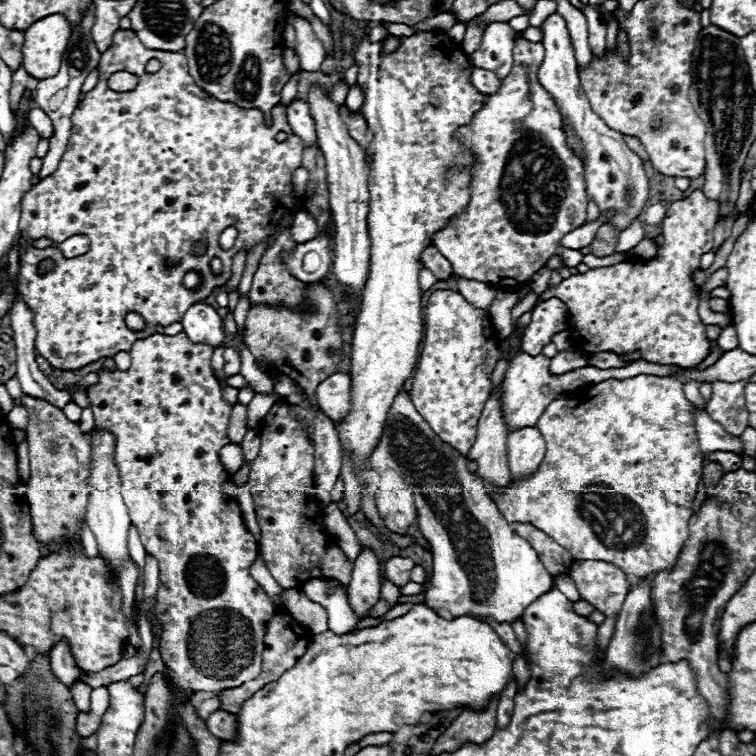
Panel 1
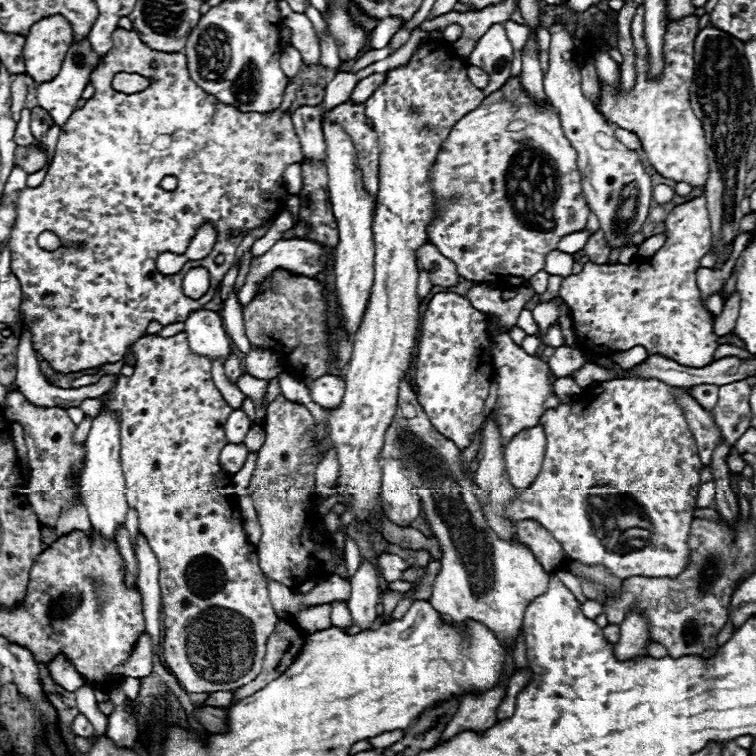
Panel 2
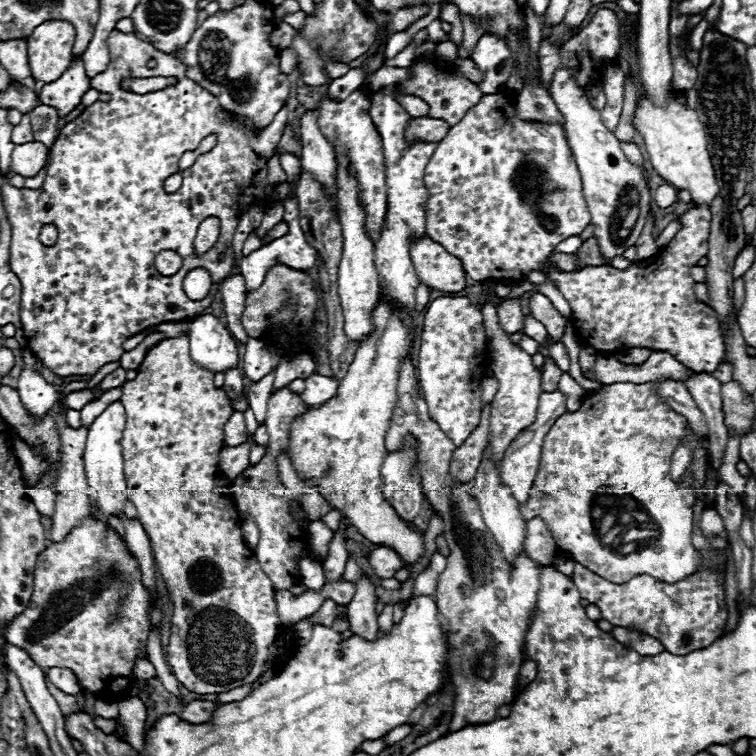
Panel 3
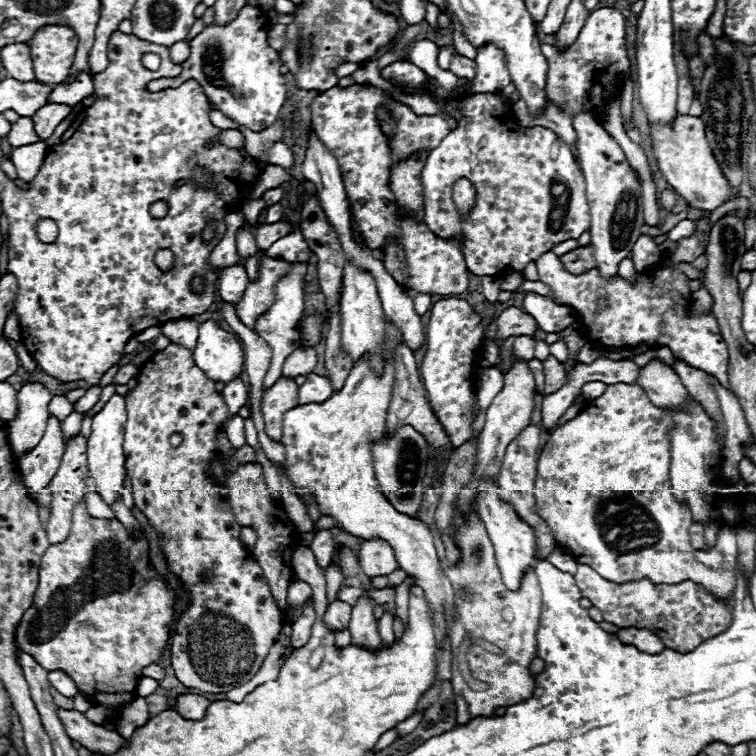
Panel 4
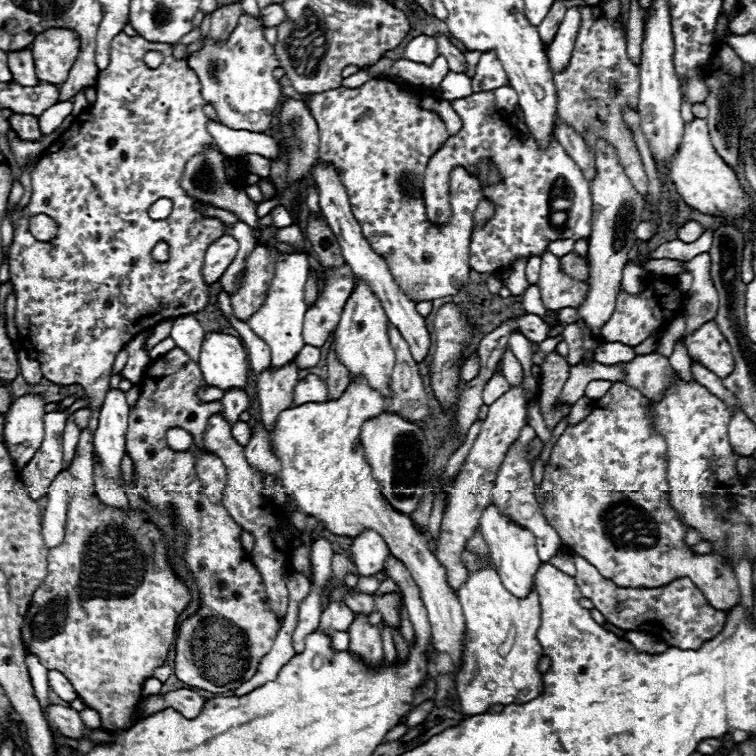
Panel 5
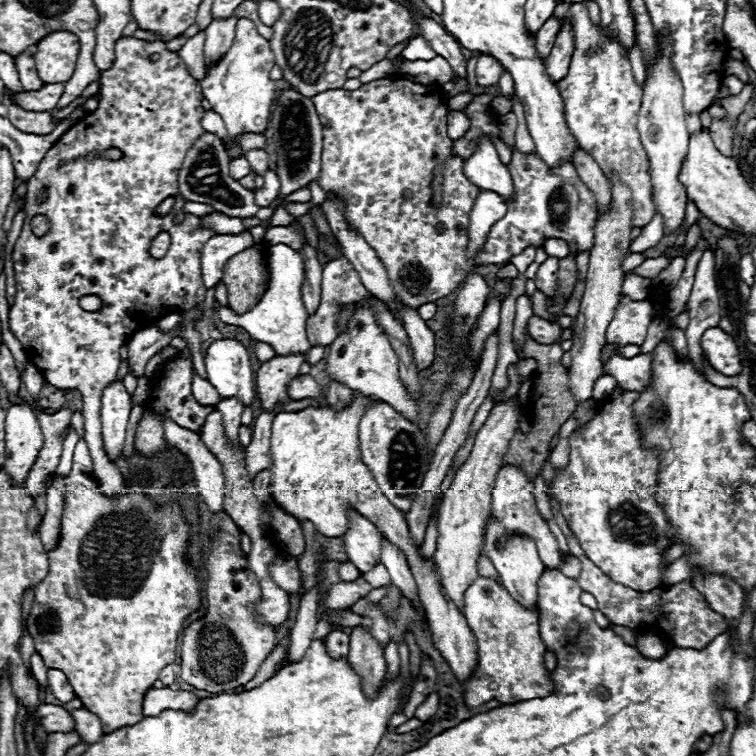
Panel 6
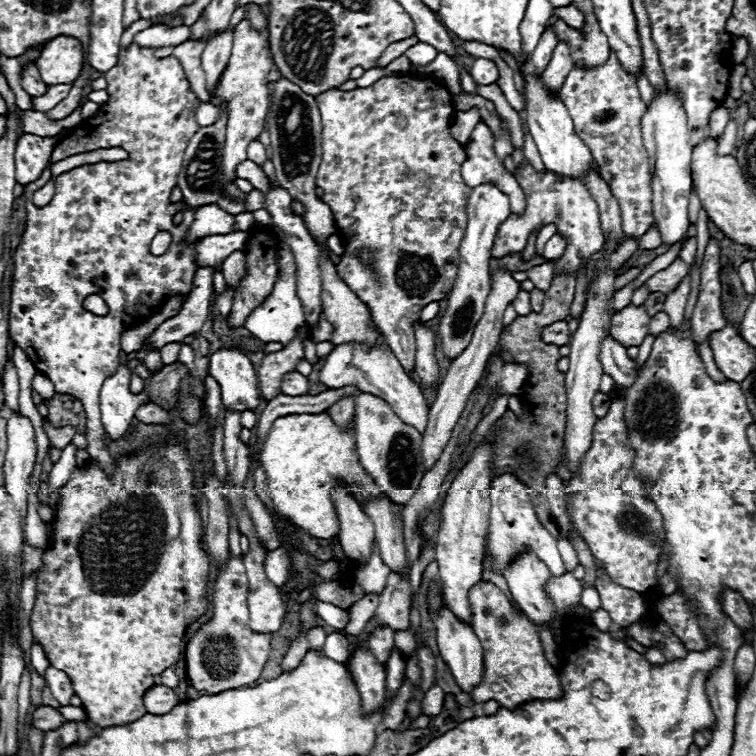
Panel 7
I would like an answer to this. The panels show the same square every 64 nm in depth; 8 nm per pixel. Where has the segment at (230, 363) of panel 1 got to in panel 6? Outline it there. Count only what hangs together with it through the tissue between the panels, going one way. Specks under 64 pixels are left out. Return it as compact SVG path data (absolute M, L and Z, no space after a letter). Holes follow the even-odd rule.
M230 398L230 400L220 400L216 404L216 408L222 412L222 422L224 422L224 430L226 430L226 436L228 440L232 442L234 448L244 448L240 444L240 438L238 438L238 428L242 426L240 424L240 414L244 410L242 402L236 400L236 398Z

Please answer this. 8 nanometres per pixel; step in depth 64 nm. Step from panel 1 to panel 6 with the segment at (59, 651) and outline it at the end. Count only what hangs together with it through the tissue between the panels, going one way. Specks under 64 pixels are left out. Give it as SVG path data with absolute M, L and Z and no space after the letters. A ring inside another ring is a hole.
M50 668L46 678L48 678L48 688L52 690L52 694L58 700L72 700L74 698L74 690L70 688L70 682L68 682L68 678L66 678L66 674L62 670Z

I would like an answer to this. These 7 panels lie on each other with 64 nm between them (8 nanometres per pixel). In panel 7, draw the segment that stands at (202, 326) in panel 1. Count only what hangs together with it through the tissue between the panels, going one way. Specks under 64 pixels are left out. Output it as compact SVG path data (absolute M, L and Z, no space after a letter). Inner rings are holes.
M232 348L214 352L210 358L210 376L220 384L226 408L236 412L254 412L260 406L262 394L258 376L244 350Z

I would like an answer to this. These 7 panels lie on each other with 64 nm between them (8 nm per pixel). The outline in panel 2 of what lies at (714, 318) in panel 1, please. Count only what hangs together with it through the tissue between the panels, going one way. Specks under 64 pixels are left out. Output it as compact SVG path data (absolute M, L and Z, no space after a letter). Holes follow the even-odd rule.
M728 258L721 270L700 268L696 271L697 286L701 293L701 301L705 306L705 299L717 292L728 280L737 258Z

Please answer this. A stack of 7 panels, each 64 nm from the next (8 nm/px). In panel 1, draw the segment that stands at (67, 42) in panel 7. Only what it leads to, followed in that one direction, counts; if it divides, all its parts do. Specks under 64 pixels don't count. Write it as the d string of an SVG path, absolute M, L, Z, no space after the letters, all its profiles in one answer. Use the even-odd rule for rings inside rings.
M50 14L40 18L24 32L22 64L34 78L50 78L56 74L62 62L62 54L68 46L72 28L62 14Z

